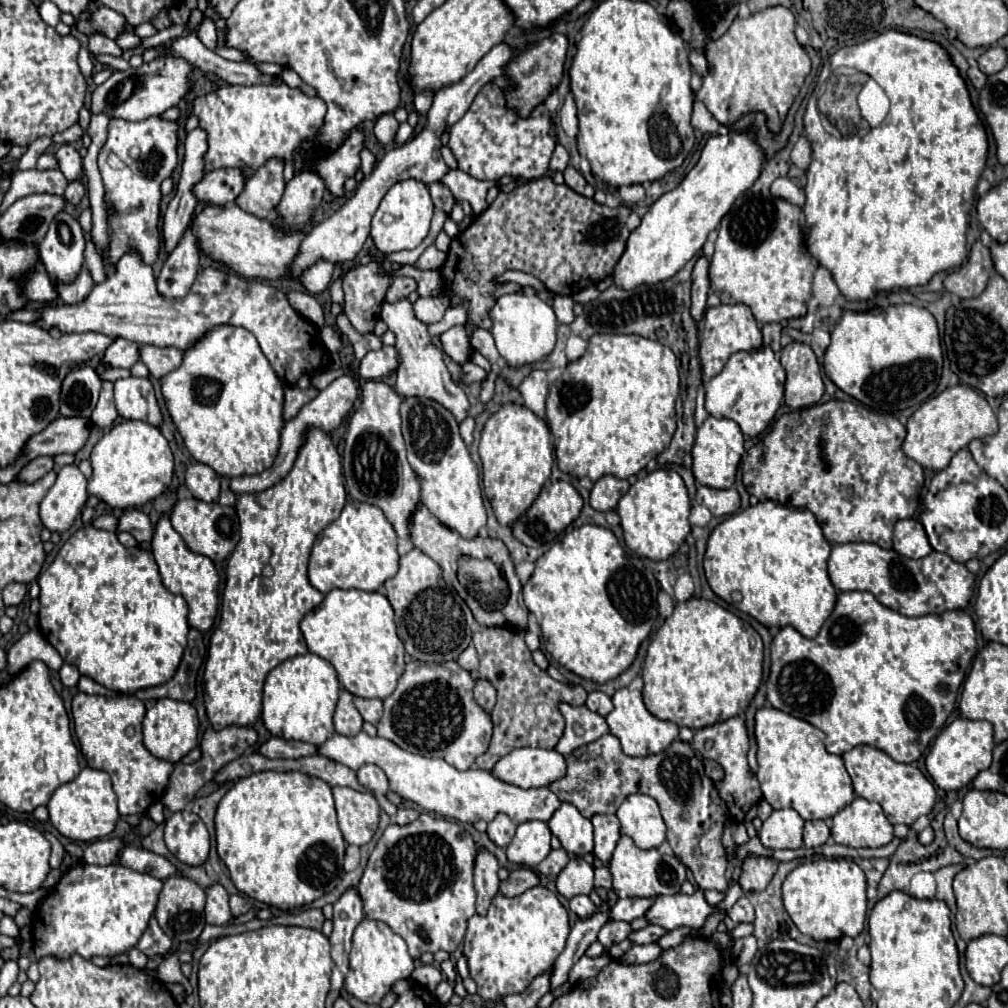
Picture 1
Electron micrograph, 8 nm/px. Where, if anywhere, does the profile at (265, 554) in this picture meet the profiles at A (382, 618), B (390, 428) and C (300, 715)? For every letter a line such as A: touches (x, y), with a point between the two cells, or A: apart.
A: touches (302, 619)
B: touches (343, 474)
C: touches (269, 672)

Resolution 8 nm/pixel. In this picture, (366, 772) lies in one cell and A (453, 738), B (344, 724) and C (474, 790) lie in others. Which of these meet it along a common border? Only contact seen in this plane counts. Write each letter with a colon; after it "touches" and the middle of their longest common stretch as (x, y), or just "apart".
A: apart
B: apart
C: touches (381, 769)

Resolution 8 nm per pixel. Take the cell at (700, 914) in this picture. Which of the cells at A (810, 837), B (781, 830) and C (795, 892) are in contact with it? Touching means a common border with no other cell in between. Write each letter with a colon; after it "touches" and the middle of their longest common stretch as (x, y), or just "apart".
A: apart
B: apart
C: apart

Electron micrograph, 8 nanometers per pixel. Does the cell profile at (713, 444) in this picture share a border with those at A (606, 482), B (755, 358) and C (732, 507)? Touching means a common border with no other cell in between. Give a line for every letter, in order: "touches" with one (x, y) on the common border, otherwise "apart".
A: apart
B: touches (732, 420)
C: touches (714, 487)

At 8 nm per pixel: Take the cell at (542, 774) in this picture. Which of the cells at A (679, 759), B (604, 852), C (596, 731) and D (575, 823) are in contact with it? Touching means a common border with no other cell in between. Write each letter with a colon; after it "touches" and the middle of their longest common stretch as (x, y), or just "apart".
A: touches (563, 776)
B: apart
C: touches (560, 752)
D: apart

